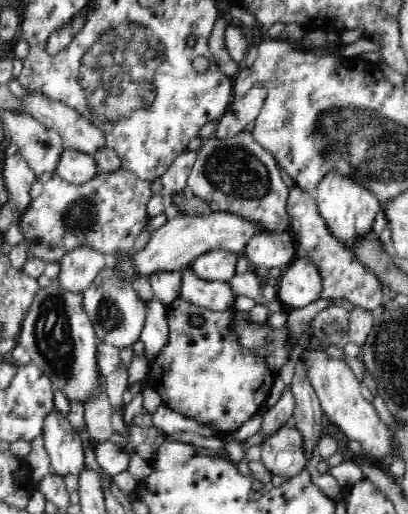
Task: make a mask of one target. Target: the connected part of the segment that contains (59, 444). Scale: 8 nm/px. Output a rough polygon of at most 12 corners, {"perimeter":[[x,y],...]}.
{"perimeter":[[49,411],[42,429],[52,472],[78,477],[85,451],[67,416]]}

